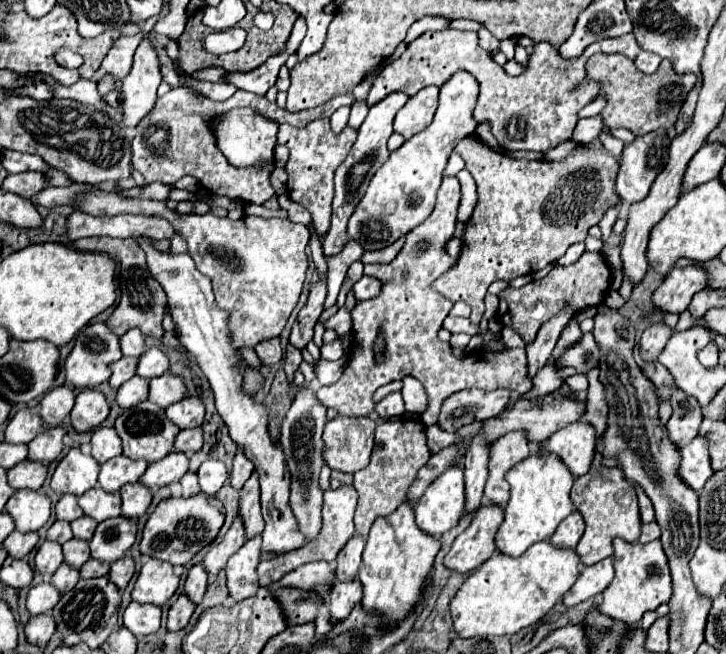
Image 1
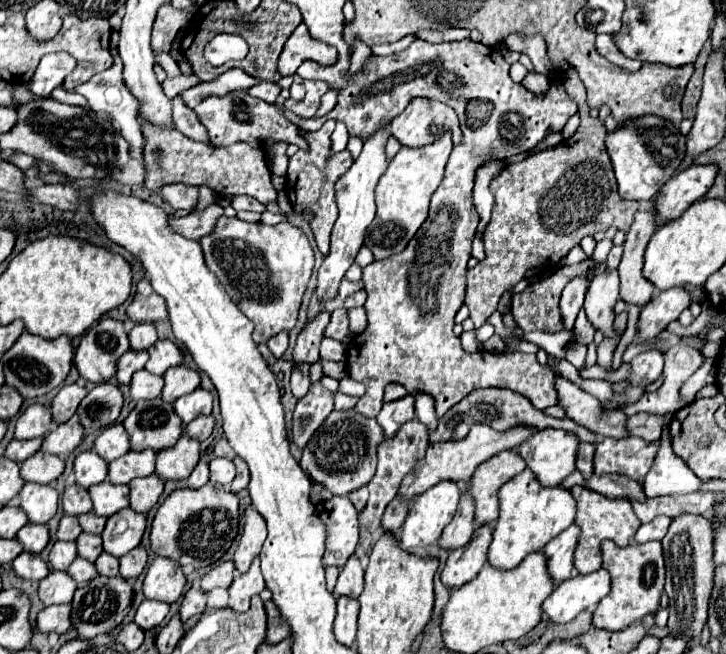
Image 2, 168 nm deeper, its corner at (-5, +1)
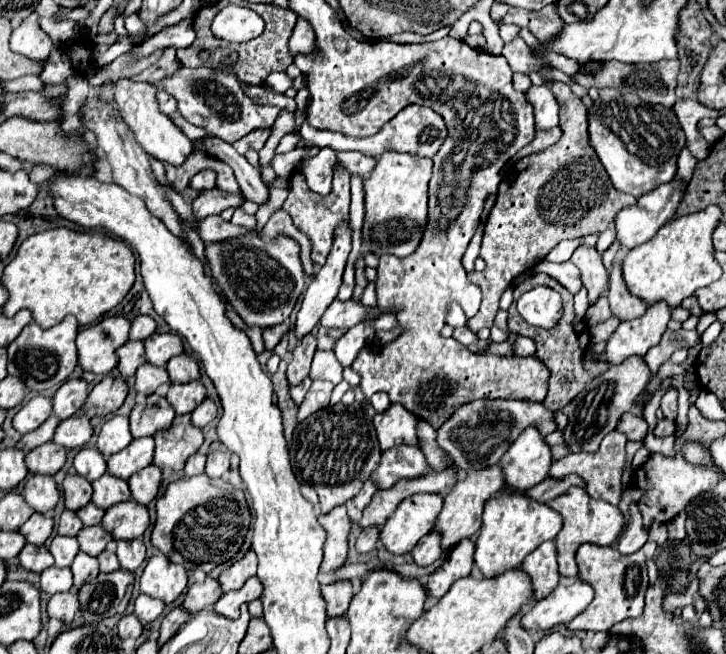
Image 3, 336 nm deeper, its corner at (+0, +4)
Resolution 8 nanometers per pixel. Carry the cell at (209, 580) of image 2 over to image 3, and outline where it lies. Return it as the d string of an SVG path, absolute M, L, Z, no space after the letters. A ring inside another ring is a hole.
M206 577L204 583L194 583L188 589L182 609L186 609L188 613L198 613L206 607L212 607L220 599L220 595L222 595L222 589L218 589L218 581L212 577Z

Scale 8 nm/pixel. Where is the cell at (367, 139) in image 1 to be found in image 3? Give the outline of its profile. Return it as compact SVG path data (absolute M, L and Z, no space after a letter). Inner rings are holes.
M346 223L338 227L338 235L326 259L326 265L318 269L318 273L314 275L312 283L306 289L306 295L302 299L300 311L296 315L296 325L294 325L294 335L298 341L314 331L320 317L328 309L328 305L336 299L350 249L352 249L350 225Z

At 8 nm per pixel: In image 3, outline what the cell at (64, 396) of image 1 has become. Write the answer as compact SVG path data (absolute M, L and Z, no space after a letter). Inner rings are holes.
M68 379L54 395L54 415L60 419L72 417L88 397L88 383L84 379Z

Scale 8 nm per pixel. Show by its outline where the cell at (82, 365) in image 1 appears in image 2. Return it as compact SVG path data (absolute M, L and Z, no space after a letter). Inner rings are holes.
M101 318L83 334L75 352L75 366L85 380L95 384L107 382L117 372L117 358L127 350L129 340L123 330L123 322Z

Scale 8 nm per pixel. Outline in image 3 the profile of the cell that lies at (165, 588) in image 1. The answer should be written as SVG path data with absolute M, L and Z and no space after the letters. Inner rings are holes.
M156 553L144 567L140 577L140 591L162 599L164 603L172 603L188 585L188 575L184 565L172 563L166 555Z

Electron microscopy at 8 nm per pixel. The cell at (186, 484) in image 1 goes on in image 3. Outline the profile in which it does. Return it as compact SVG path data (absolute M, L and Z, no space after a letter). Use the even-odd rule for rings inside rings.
M194 453L194 455L186 461L186 467L184 467L186 477L192 477L192 475L200 475L200 473L204 473L204 465L206 465L206 457L204 457L202 453Z

